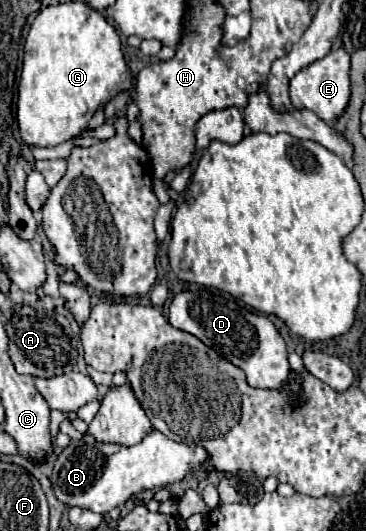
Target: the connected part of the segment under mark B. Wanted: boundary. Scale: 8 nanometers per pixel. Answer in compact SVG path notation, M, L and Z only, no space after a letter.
M157 430L147 434L141 444L131 448L119 444L103 444L85 434L79 442L71 442L57 456L51 484L55 496L65 506L79 506L99 514L109 514L115 506L123 506L141 490L153 490L181 482L185 474L195 470L205 458L207 452L203 448L173 442Z

